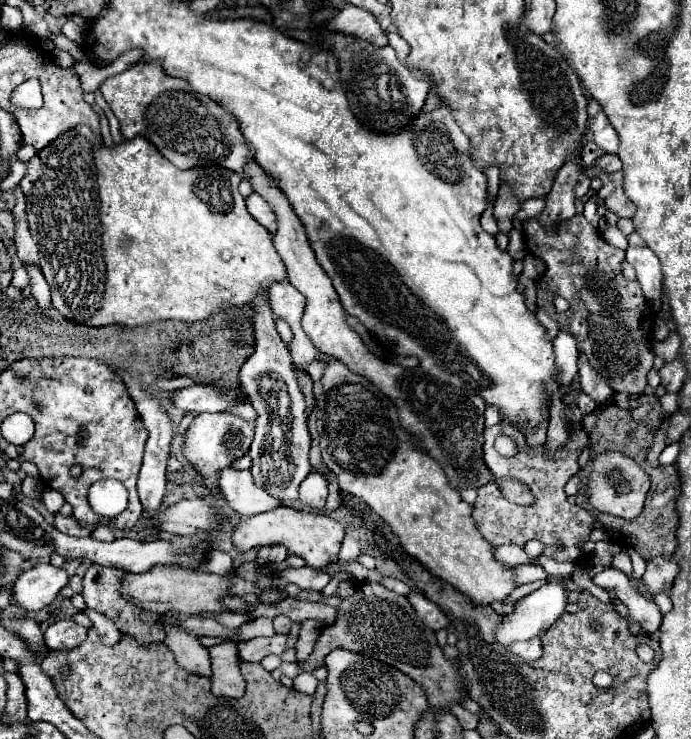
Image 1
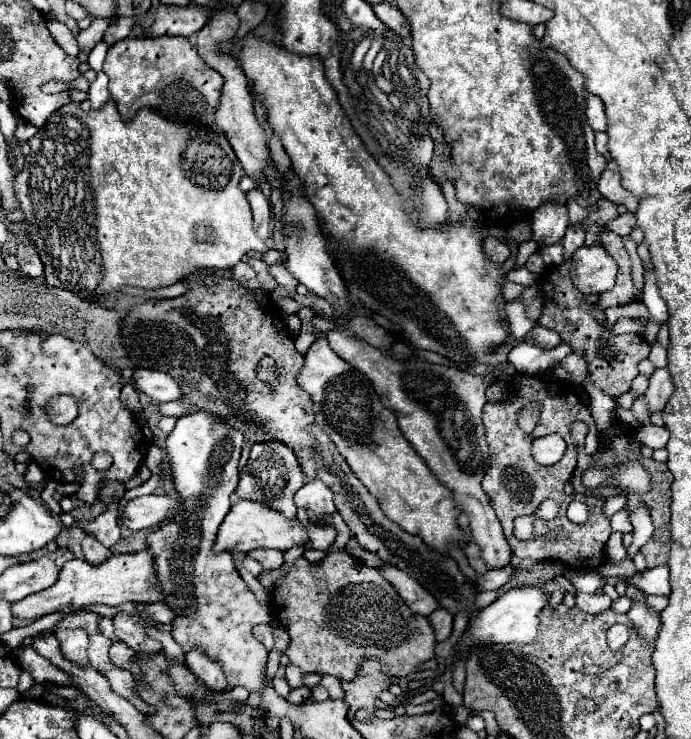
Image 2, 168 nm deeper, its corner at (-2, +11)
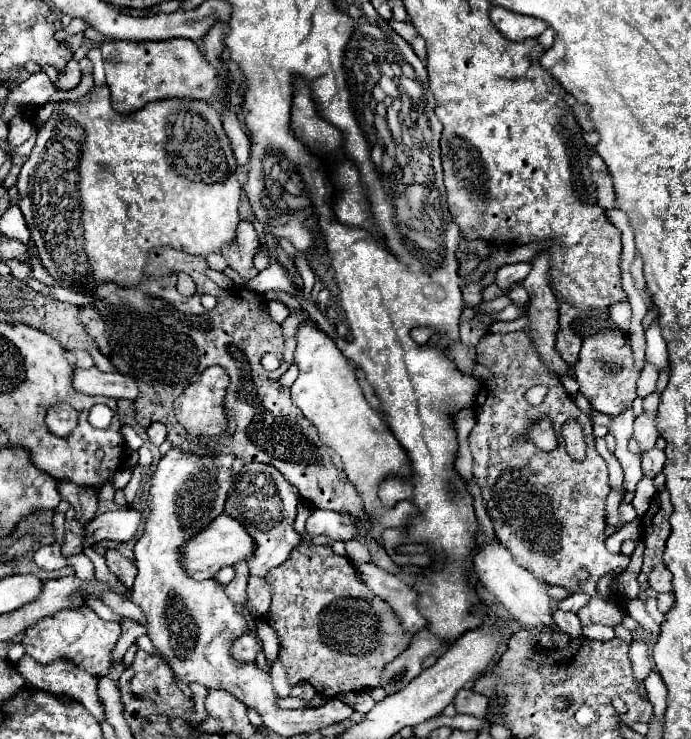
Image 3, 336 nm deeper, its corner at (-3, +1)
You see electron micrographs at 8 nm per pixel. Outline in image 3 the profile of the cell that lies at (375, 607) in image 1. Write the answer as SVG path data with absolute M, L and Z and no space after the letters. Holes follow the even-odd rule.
M302 540L284 564L268 572L268 584L272 594L268 624L278 634L278 660L288 674L290 686L308 682L316 688L318 694L326 698L380 686L380 674L384 666L392 662L400 652L404 652L412 640L412 634L402 630L390 606L360 582L350 560L346 556L336 556L330 546L316 546Z

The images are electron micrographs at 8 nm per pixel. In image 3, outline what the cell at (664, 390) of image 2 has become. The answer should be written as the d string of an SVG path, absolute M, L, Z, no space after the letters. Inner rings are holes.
M646 414L638 416L636 422L634 422L634 438L638 440L642 452L654 448L656 438L658 438L656 426L654 426L654 418L650 418L650 416L646 416Z

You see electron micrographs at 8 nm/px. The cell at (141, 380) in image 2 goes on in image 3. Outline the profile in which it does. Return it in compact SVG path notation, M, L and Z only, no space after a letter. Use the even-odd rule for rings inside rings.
M96 366L92 368L76 368L72 374L72 386L90 396L110 396L110 398L128 398L134 400L138 396L138 386L132 378L122 376L118 372L102 372Z

